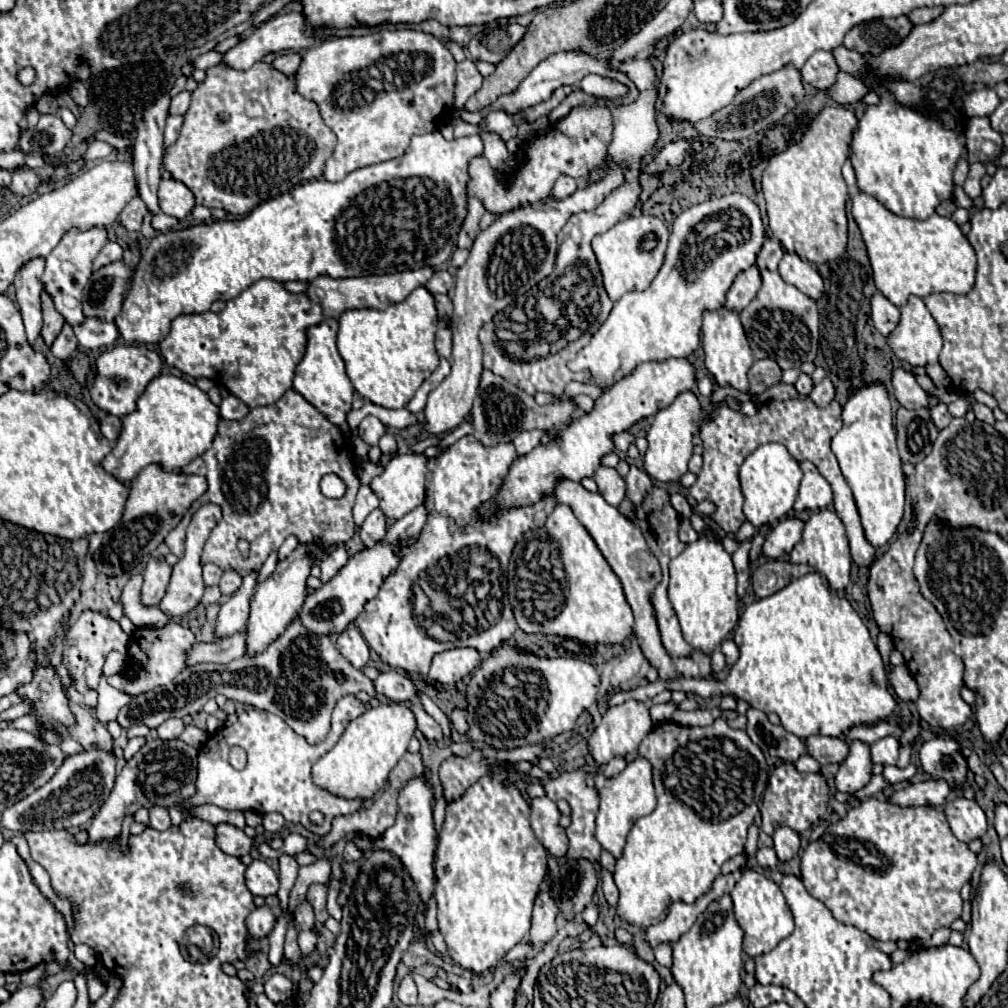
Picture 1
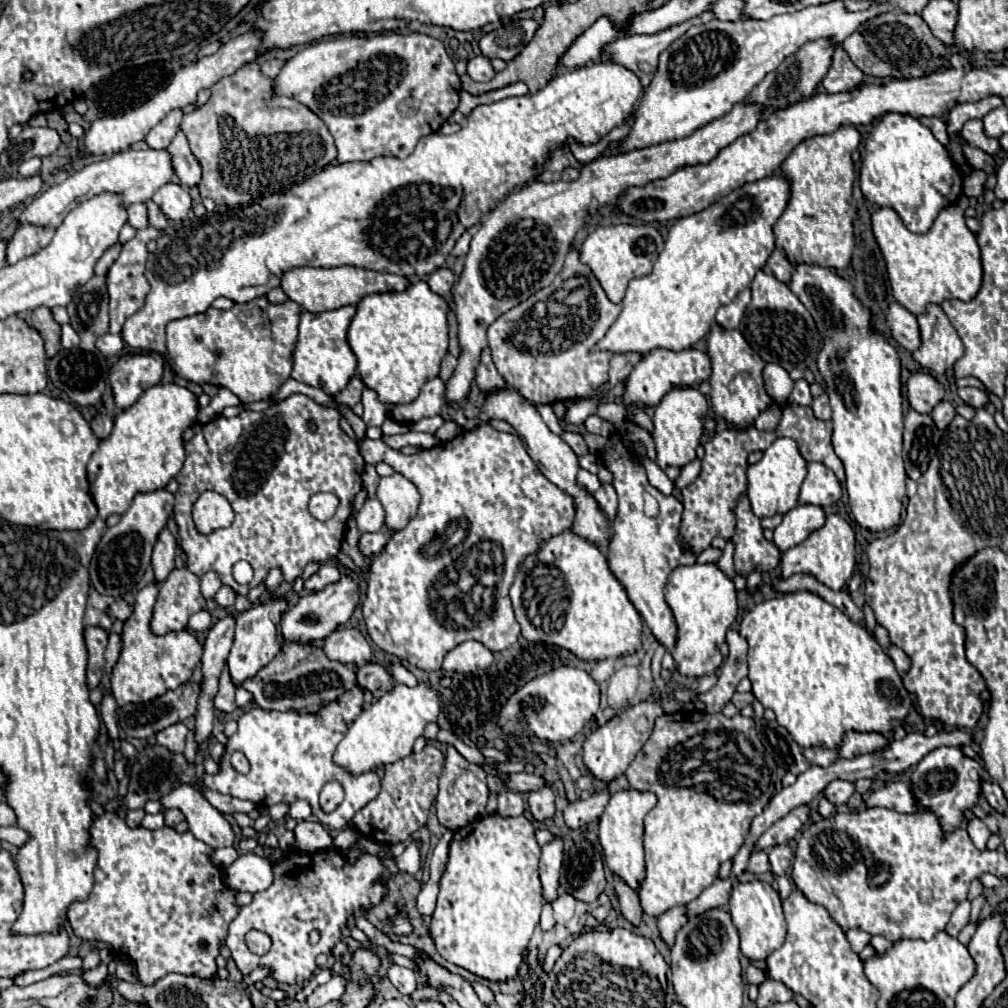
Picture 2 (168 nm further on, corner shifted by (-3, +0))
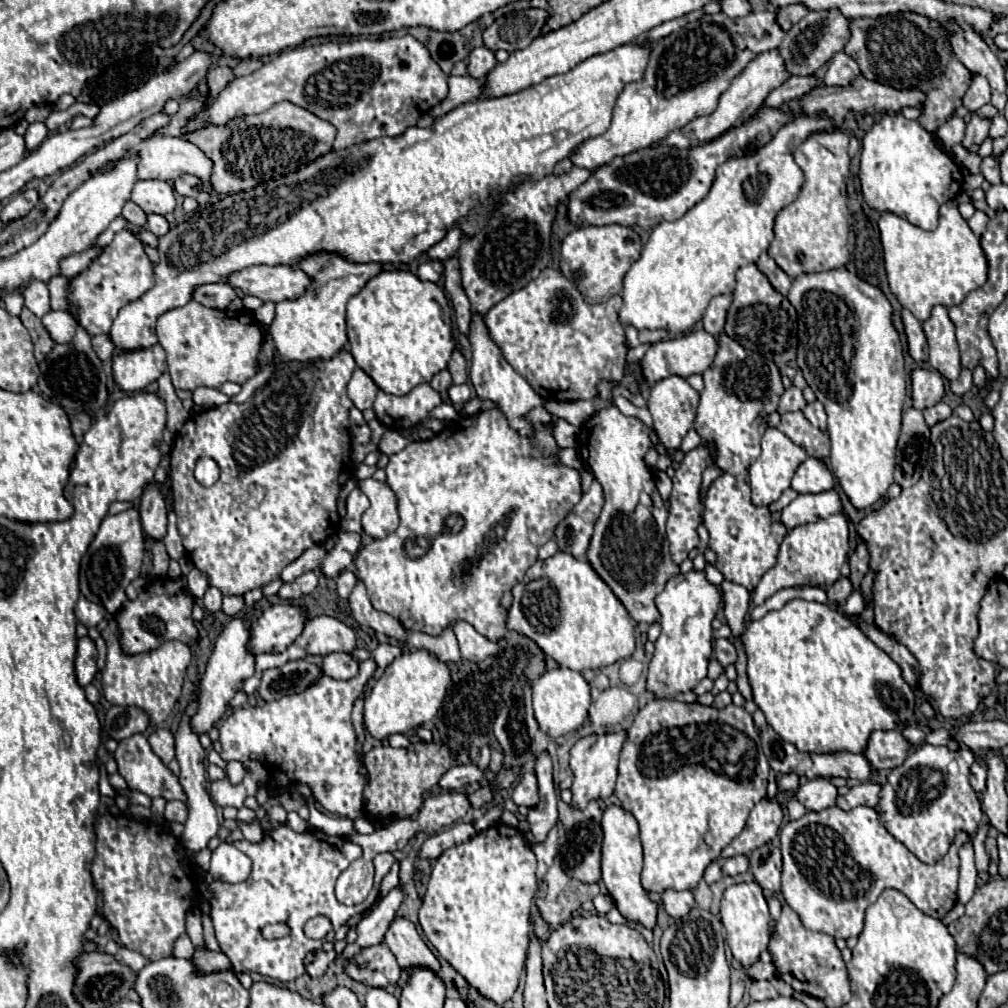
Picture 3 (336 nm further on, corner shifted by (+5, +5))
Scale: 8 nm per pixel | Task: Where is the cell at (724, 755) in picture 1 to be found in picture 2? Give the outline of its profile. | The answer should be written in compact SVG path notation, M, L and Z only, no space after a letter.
M678 710L674 714L662 714L656 718L654 730L648 738L648 742L642 746L642 750L636 754L636 758L632 760L632 764L626 770L626 778L628 778L628 786L632 790L638 792L654 792L658 802L656 806L646 814L644 820L644 850L646 850L646 880L642 882L640 888L640 904L644 914L648 916L660 916L662 912L666 912L668 908L680 906L680 904L688 904L692 900L696 900L700 896L700 892L704 888L708 888L714 878L718 876L718 868L722 862L732 860L736 856L736 852L740 850L740 846L744 844L746 834L750 832L750 824L754 820L754 816L762 814L764 806L768 804L768 798L774 796L774 782L772 782L772 772L774 772L774 760L766 758L764 746L756 734L754 728L754 720L752 718L744 718L740 714L736 714L734 718L726 718L724 714L708 714L708 712L698 712L698 710Z

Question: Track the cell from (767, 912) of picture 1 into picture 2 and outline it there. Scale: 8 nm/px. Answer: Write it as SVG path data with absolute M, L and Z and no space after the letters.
M754 880L734 886L728 908L732 922L740 934L740 950L748 960L766 960L774 950L778 950L778 946L782 946L782 938L786 938L786 922L780 896L770 884Z

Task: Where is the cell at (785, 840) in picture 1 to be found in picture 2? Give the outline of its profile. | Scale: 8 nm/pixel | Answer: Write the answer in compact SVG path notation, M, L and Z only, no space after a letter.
M782 844L782 846L774 846L770 852L768 852L768 858L770 858L770 870L772 874L778 878L778 876L784 876L784 872L788 870L790 862L792 862L792 850Z

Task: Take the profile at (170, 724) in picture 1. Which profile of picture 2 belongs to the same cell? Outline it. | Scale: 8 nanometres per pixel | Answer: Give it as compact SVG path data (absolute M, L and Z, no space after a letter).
M178 722L174 726L168 726L166 730L160 730L156 734L156 742L158 746L164 746L174 754L182 754L186 744L186 734L188 734L188 728L182 722Z

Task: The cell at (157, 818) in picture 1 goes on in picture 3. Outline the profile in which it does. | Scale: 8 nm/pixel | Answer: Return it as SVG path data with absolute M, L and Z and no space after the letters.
M168 801L164 817L166 817L166 821L184 823L186 821L186 805L182 801Z

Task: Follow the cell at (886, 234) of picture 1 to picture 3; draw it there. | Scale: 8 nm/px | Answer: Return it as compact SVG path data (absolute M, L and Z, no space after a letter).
M956 199L940 207L940 221L934 231L924 231L894 213L882 213L878 227L890 291L916 319L928 319L934 305L958 305L970 291L986 281L988 263L980 239L962 219Z

